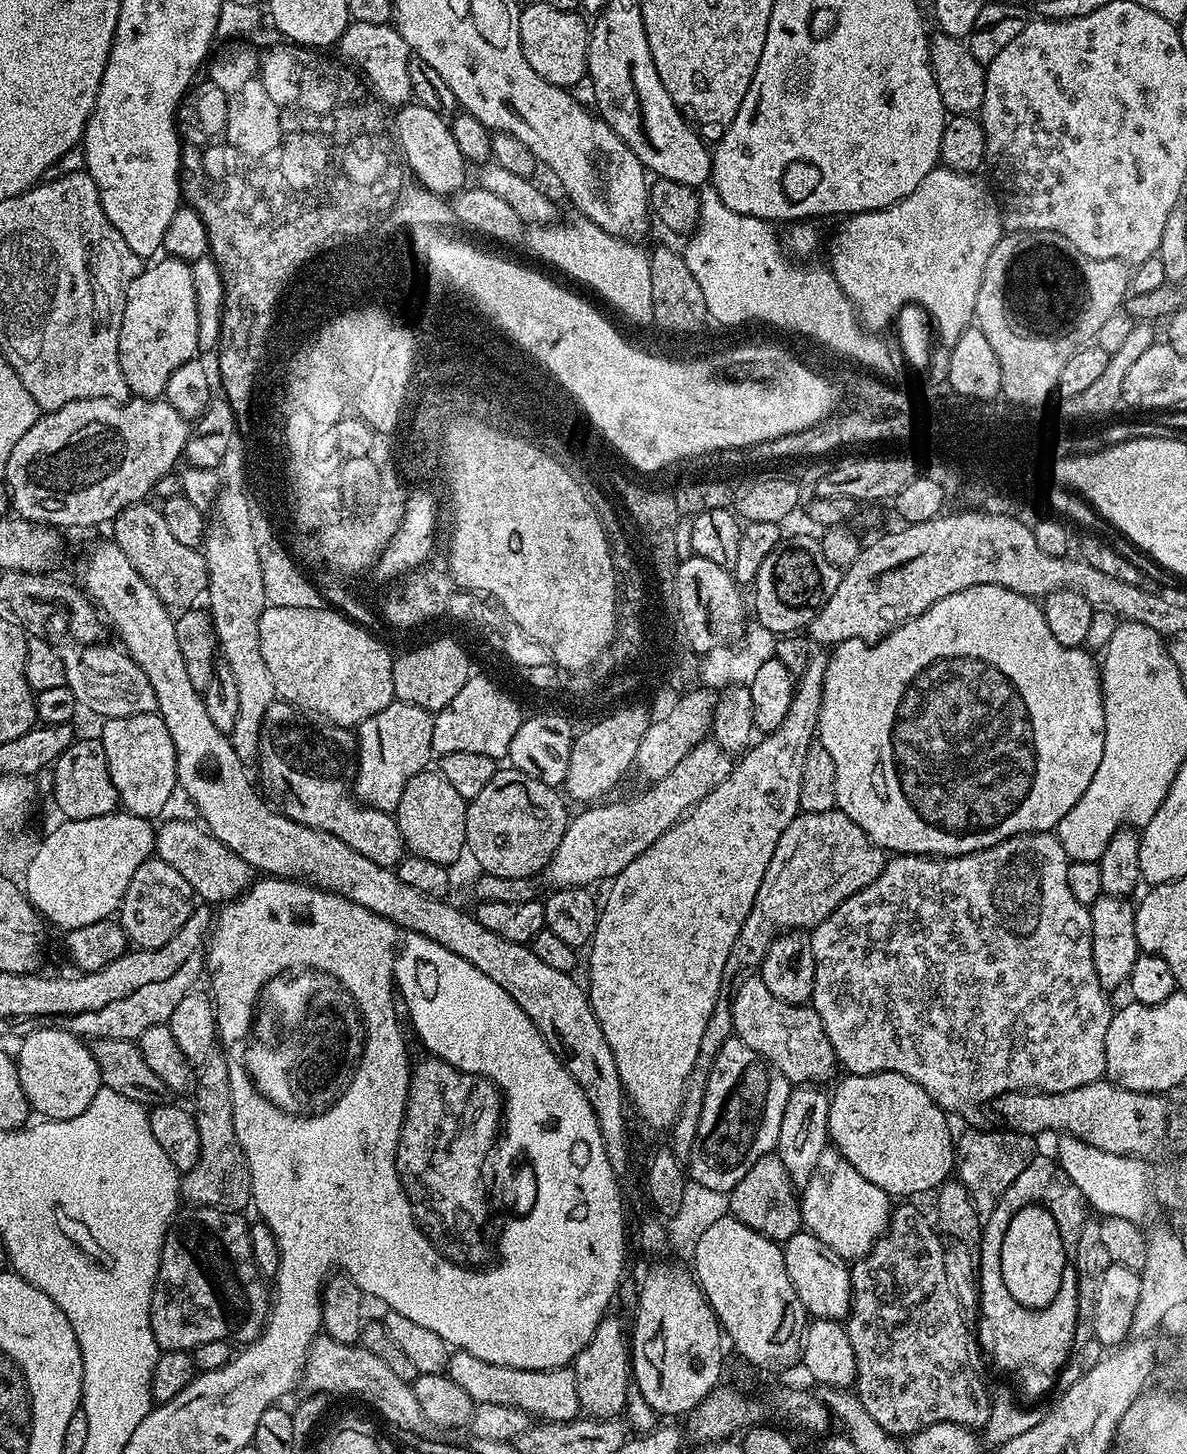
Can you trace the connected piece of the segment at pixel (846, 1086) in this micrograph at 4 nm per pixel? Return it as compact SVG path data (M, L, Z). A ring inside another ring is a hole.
M875 1072L869 1076L848 1074L843 1078L845 1080L836 1089L831 1089L828 1102L828 1139L831 1147L841 1152L846 1162L850 1162L850 1166L866 1178L866 1182L874 1182L874 1186L887 1192L889 1197L916 1198L912 1196L919 1192L931 1193L939 1189L953 1175L956 1162L954 1132L952 1136L948 1129L949 1117L945 1109L933 1102L922 1086L902 1074Z

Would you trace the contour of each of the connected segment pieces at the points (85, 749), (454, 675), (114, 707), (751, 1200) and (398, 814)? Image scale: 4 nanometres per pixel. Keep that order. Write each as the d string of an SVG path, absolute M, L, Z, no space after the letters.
M98 738L73 739L69 748L52 765L50 775L52 775L52 800L64 820L102 818L103 815L117 811L116 787L110 778L104 743Z
M432 640L421 648L412 648L409 652L397 655L392 661L394 674L394 694L401 704L422 706L433 714L442 711L449 702L466 686L474 674L472 660L468 652L456 640Z
M97 642L63 649L66 684L74 694L77 705L83 711L85 708L99 718L110 720L156 712L154 686L150 686L146 674L142 674L142 670L128 657L127 652L106 645L107 643Z
M775 1154L758 1158L758 1162L754 1162L746 1174L742 1174L742 1178L727 1195L730 1215L768 1240L783 1242L801 1231L798 1189L790 1182L786 1166L782 1166L780 1157Z
M425 770L414 774L414 778L406 782L406 790L402 790L402 798L398 798L394 813L405 849L411 855L421 856L430 862L452 866L466 852L467 809L468 801L440 776L439 771Z

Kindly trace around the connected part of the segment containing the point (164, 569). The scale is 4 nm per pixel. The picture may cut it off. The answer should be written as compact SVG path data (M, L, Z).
M149 502L132 504L122 510L116 519L111 521L111 539L126 554L130 566L138 570L138 574L158 594L163 604L172 610L187 610L197 603L196 600L208 591L208 567L204 562L203 551L182 546L170 535L166 527L166 518L159 507Z

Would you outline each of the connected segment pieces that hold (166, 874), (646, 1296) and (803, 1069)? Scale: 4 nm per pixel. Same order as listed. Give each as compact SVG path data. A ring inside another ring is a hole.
M154 856L134 872L118 909L118 923L135 947L151 950L165 945L182 928L193 907L190 884L170 864Z
M679 1263L674 1264L656 1264L644 1276L644 1281L639 1281L639 1296L634 1307L636 1321L630 1324L630 1355L632 1358L632 1378L638 1386L638 1390L642 1390L642 1398L646 1398L646 1402L650 1402L650 1406L661 1417L664 1416L680 1416L692 1412L696 1407L708 1397L711 1392L721 1383L720 1375L724 1372L724 1344L726 1348L726 1340L722 1335L719 1320L716 1319L714 1310L708 1305L708 1300L704 1297L704 1291L700 1289L700 1285L696 1282L696 1277L691 1271L688 1272L687 1267L681 1266Z
M758 974L745 975L738 983L740 984L734 998L731 997L730 1003L732 1005L733 1033L739 1040L746 1042L746 1046L750 1046L750 1050L754 1050L762 1059L767 1060L793 1085L809 1083L820 1086L825 1083L823 1080L830 1079L832 1071L837 1071L838 1061L830 1038L826 1038L822 1018L819 1018L811 1005L790 1004L782 1002L780 998L775 998Z

